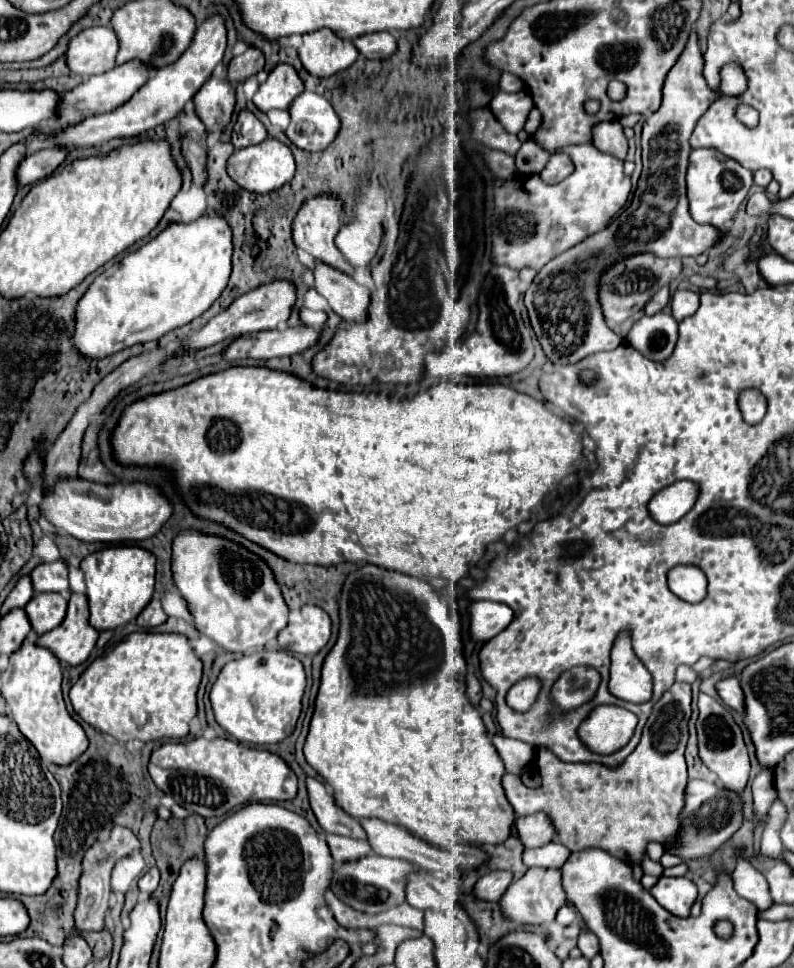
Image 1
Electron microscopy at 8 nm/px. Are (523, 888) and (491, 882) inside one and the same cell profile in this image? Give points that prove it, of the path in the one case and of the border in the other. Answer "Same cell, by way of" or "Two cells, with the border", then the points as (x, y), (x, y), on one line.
Two cells, with the border (499, 902), (501, 901), (501, 898), (505, 895), (507, 888), (509, 888), (509, 886), (514, 882), (514, 879)

